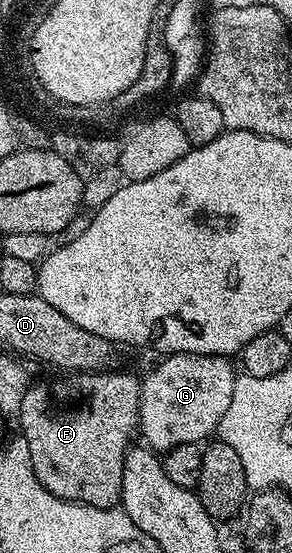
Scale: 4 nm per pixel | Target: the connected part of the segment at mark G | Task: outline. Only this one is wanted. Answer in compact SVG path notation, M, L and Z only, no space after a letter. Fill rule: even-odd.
M175 352L141 377L138 431L153 451L165 454L181 444L198 444L213 437L232 403L236 368L224 356Z

